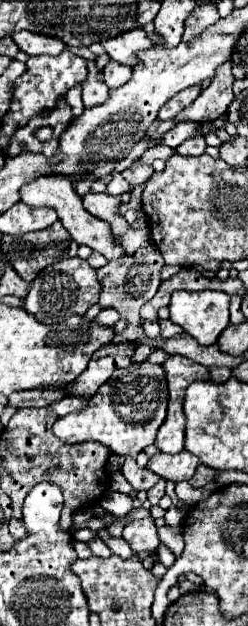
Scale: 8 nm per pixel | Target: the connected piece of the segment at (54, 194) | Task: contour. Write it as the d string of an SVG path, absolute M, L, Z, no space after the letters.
M48 175L48 177L38 177L38 179L34 179L32 183L24 185L22 191L20 191L20 195L22 195L22 203L26 203L26 205L30 205L30 207L44 207L44 205L46 205L46 207L52 207L52 209L58 213L58 217L60 217L64 229L70 233L70 237L72 237L78 245L86 245L86 247L90 247L90 249L102 253L108 261L120 259L120 257L126 255L126 251L122 249L120 241L112 235L110 223L106 223L106 221L102 221L102 219L90 215L90 213L82 207L82 199L76 195L76 191L74 191L74 187L72 187L72 183L70 183L68 179L64 179L64 177L52 177L52 175Z

